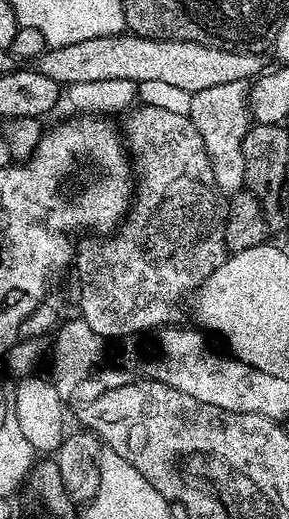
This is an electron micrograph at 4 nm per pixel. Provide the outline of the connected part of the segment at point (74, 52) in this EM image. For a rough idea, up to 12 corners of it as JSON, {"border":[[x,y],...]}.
{"border":[[119,34],[47,49],[60,86],[123,78],[193,94],[261,53]]}

